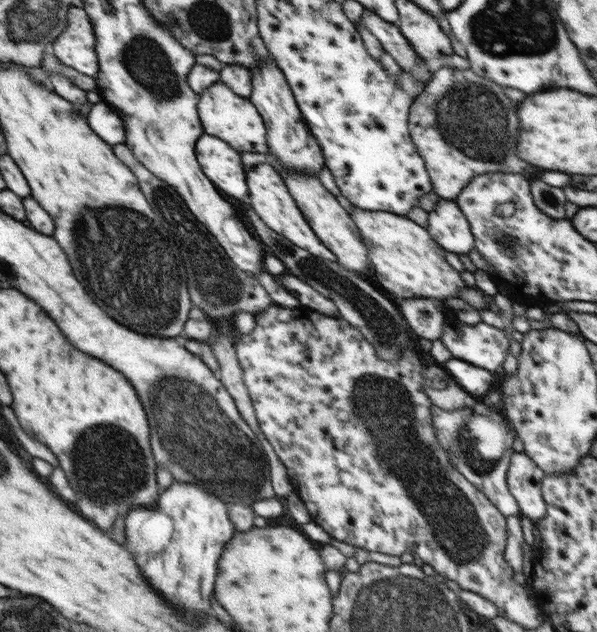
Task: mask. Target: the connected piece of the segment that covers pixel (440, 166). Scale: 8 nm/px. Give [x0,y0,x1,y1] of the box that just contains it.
[408,65,536,201]

